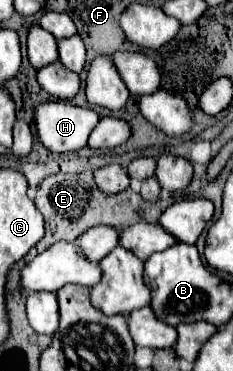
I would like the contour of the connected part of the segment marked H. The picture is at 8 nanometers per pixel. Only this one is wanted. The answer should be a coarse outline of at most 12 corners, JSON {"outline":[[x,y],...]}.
{"outline":[[62,100],[34,118],[50,152],[82,148],[100,116]]}

